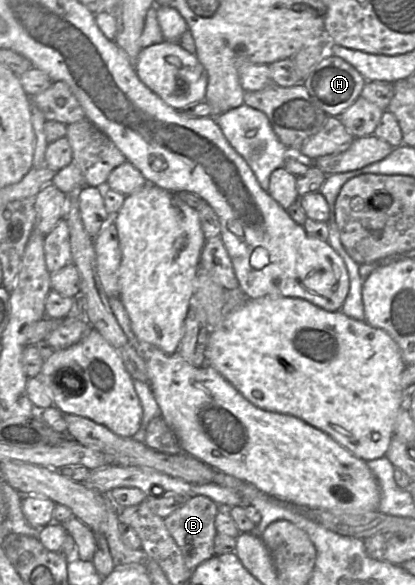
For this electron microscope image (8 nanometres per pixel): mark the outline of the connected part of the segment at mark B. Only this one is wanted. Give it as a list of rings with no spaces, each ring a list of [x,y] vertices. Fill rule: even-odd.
[[[194,495],[179,509],[164,518],[164,523],[176,544],[182,551],[185,563],[195,569],[202,562],[216,555],[214,539],[217,535],[215,518],[220,506],[204,495]]]

